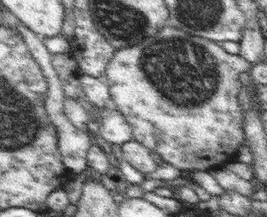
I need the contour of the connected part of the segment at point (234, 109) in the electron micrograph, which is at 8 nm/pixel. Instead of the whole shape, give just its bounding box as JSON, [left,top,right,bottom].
[106,25,251,173]

